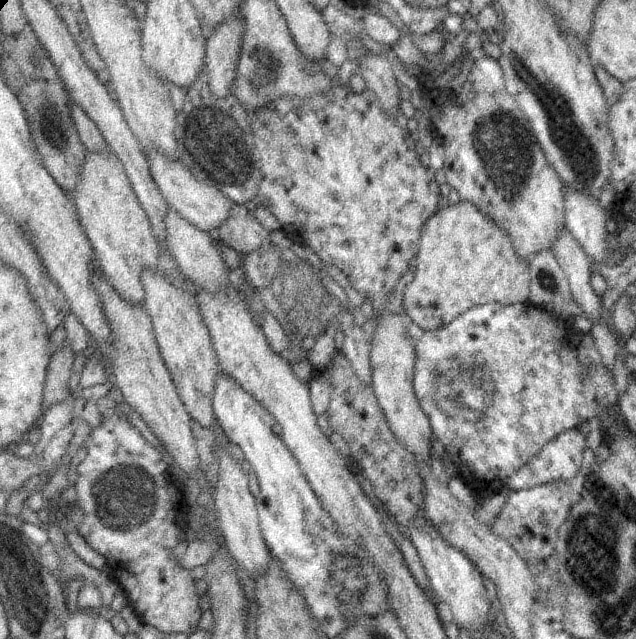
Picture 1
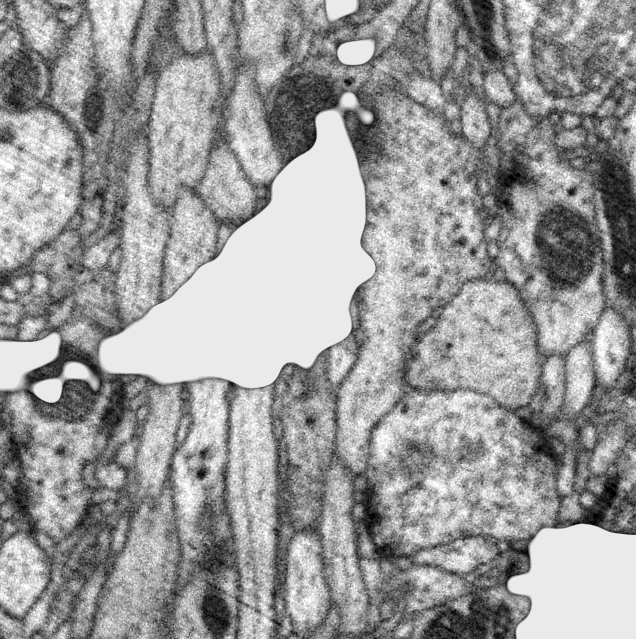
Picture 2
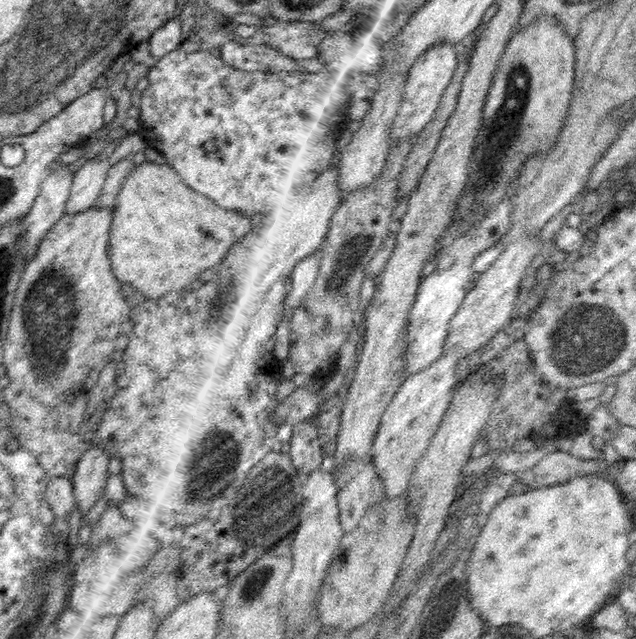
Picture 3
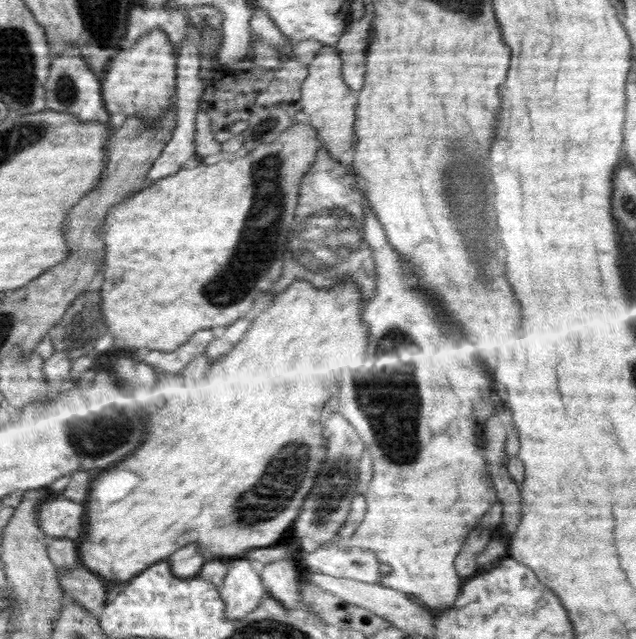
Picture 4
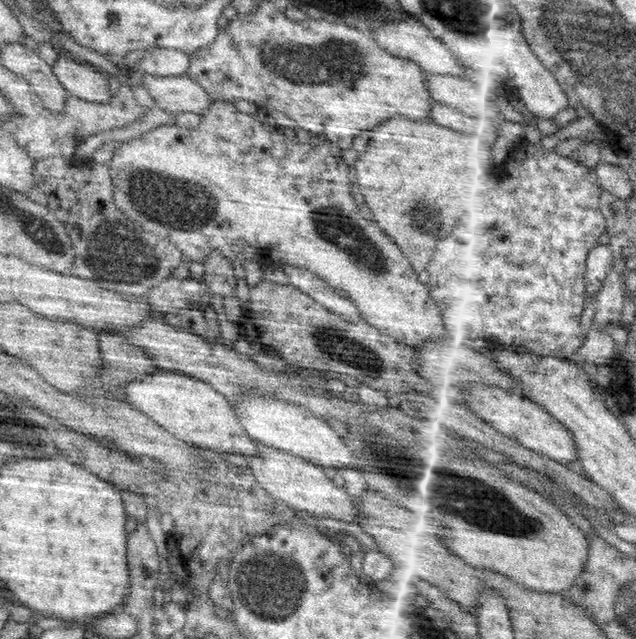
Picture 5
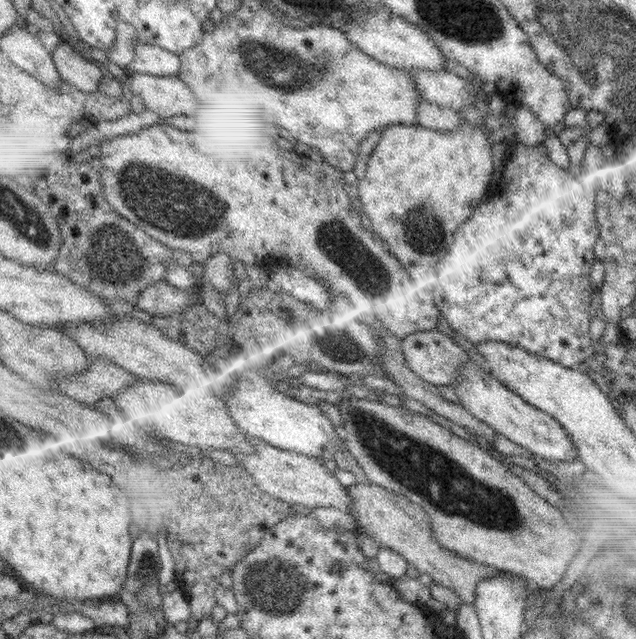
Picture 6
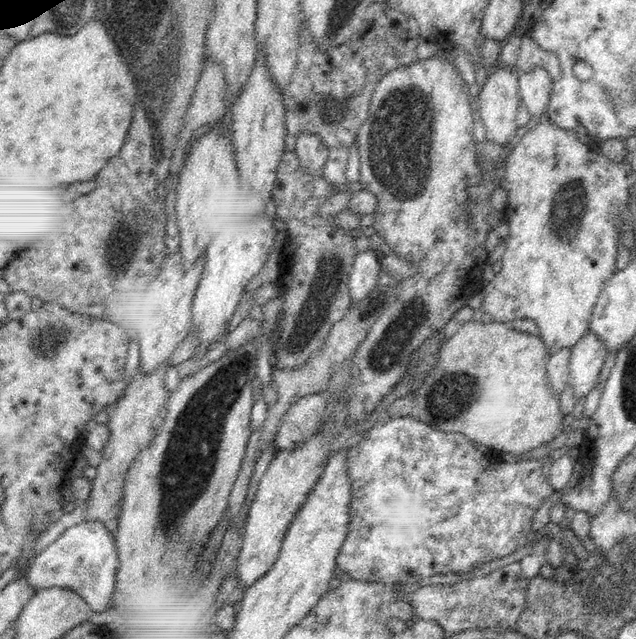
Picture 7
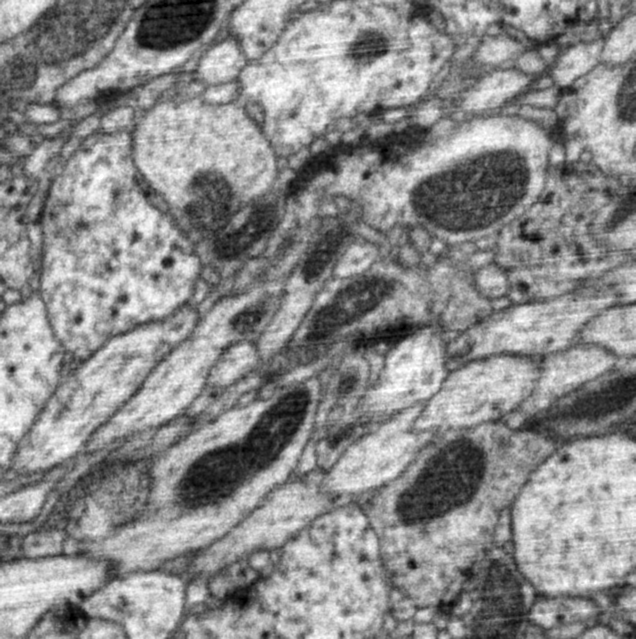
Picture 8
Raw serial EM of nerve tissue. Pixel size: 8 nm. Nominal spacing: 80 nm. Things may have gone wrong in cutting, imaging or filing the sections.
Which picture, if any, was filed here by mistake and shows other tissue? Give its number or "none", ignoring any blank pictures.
4

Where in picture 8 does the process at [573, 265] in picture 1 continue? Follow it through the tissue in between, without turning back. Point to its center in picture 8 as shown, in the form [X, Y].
[223, 63]

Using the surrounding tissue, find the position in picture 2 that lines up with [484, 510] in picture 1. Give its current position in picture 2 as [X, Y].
[370, 562]

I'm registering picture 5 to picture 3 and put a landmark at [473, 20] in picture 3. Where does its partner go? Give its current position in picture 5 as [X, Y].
[607, 486]

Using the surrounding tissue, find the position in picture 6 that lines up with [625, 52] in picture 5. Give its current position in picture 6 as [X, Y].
[633, 50]

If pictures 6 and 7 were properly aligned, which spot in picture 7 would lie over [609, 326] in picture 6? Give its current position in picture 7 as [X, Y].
[390, 598]

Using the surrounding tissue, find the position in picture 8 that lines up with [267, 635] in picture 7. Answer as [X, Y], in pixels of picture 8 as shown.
[24, 447]

